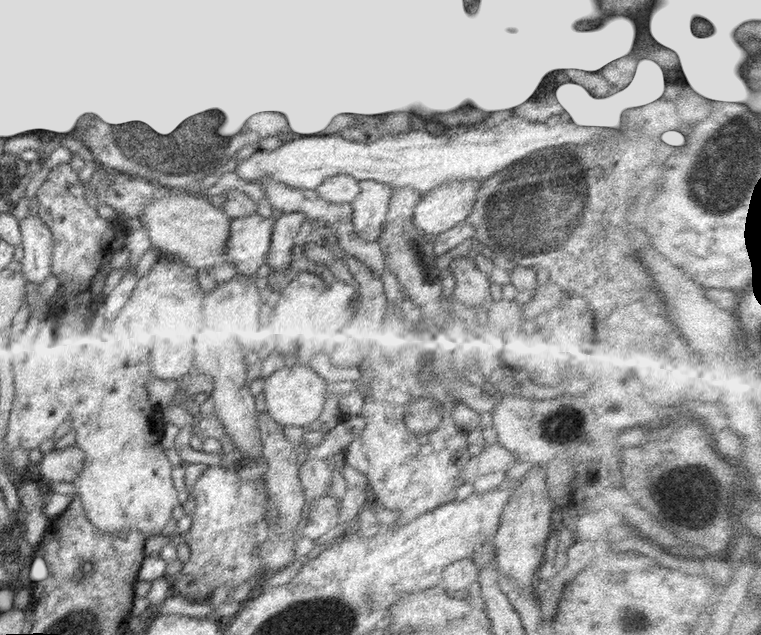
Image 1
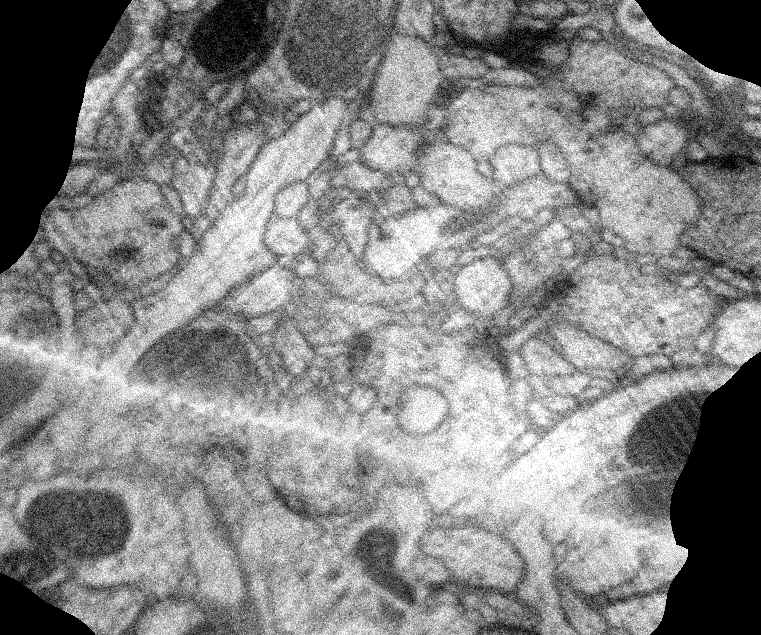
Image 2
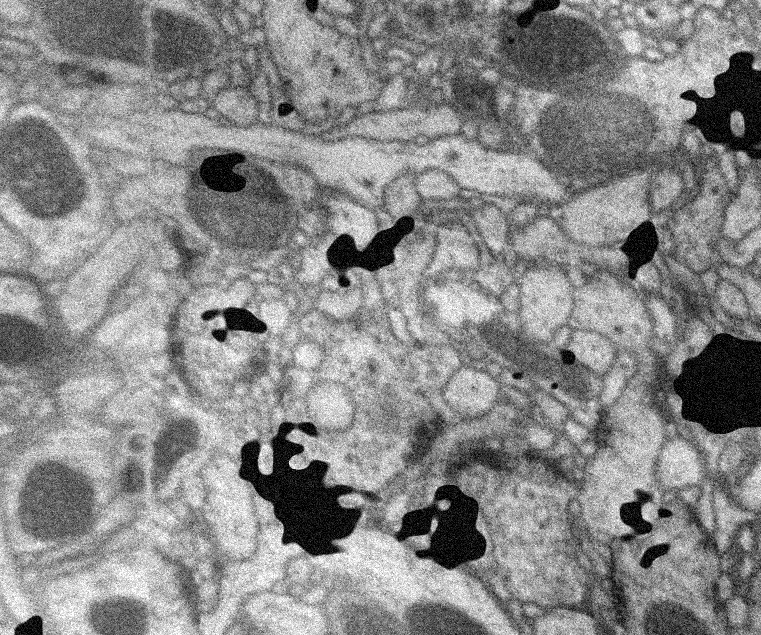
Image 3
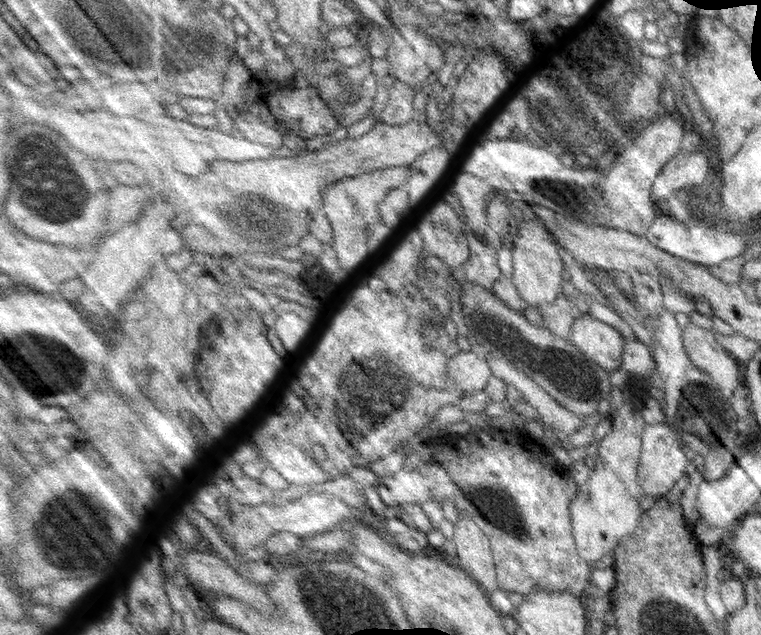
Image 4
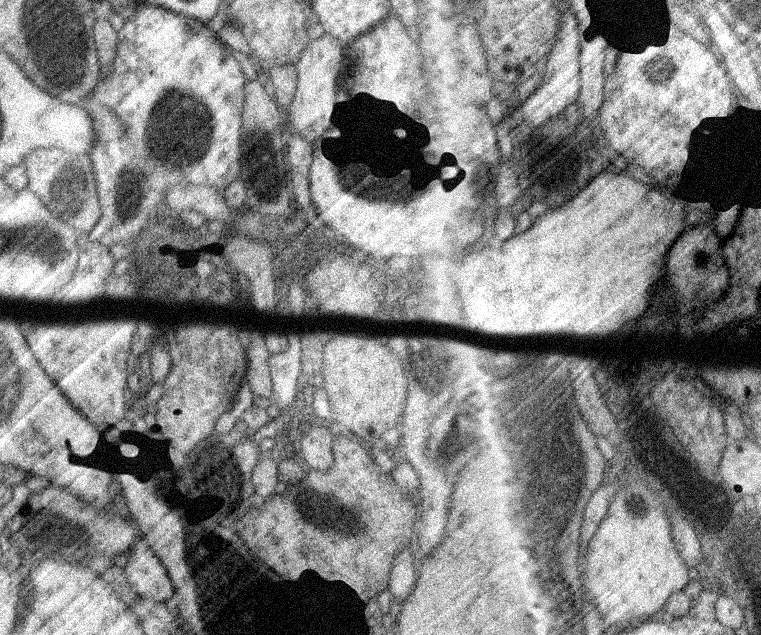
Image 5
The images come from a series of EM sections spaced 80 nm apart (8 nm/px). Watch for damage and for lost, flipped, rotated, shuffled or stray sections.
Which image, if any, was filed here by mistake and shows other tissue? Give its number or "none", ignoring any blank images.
5

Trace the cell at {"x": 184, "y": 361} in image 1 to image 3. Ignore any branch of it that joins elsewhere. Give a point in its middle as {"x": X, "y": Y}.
{"x": 594, "y": 351}

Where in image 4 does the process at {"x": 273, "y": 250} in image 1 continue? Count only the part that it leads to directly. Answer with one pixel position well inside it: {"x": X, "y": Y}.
{"x": 474, "y": 193}

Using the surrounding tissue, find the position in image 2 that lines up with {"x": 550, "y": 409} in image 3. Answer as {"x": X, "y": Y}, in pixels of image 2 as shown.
{"x": 541, "y": 222}

